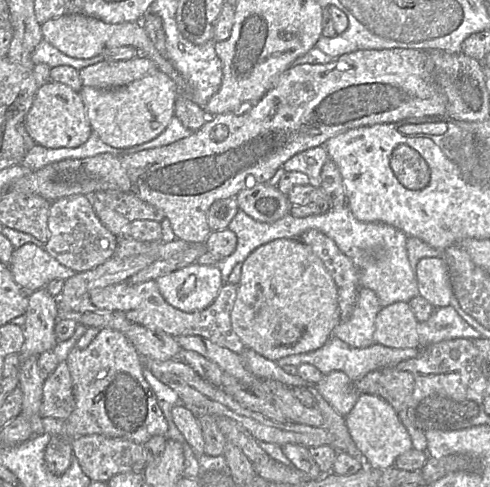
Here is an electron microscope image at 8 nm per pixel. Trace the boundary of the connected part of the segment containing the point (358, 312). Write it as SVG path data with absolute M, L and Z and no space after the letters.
M360 288L351 315L334 327L332 336L353 348L369 347L374 343L375 319L381 308L374 291Z

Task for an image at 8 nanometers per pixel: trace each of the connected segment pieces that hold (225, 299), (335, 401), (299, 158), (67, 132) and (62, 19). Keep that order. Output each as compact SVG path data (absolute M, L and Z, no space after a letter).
M148 280L140 284L130 284L125 281L85 294L73 306L72 316L85 312L119 312L124 314L131 323L163 331L173 337L201 336L241 355L246 347L234 332L231 324L231 311L236 296L237 285L224 283L215 300L207 308L196 312L184 312L166 302L155 280Z
M342 371L323 375L316 389L328 404L344 417L352 410L360 395L354 382Z
M318 146L295 154L282 165L281 169L285 172L304 173L310 179L312 186L319 187L320 173L328 160L326 148Z
M48 81L35 93L24 125L35 144L45 148L76 148L92 133L80 94L66 84Z
M82 14L63 15L41 24L42 39L57 48L63 54L77 59L89 59L100 55L104 50L121 46L135 48L139 55L152 57L156 48L148 38L142 22L124 22L108 24L96 18Z

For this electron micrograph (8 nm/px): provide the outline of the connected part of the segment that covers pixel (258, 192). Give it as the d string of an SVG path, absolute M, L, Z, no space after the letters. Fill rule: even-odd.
M258 184L235 197L239 210L256 221L272 223L290 213L292 204L277 186Z

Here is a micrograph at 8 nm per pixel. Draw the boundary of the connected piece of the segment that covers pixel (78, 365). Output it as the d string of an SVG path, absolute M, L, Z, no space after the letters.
M99 328L98 334L85 349L74 347L69 352L66 363L73 383L74 410L64 421L61 436L71 441L85 435L101 434L143 445L153 436L167 435L169 426L154 391L143 375L142 357L124 333Z

